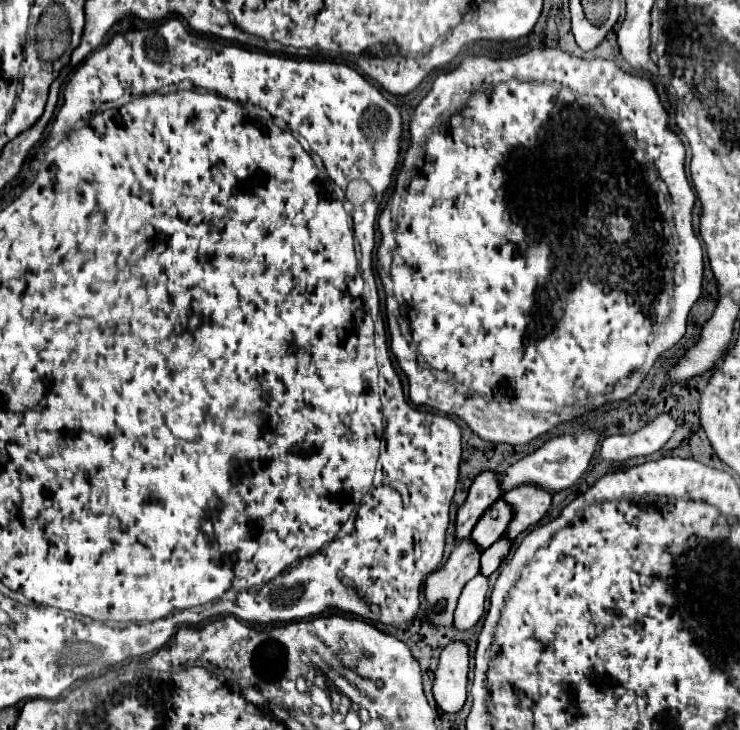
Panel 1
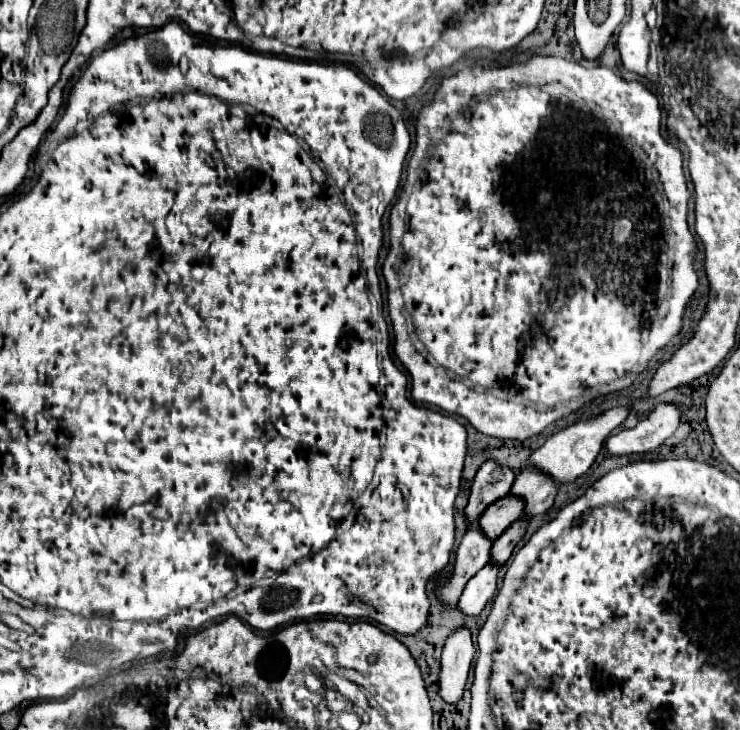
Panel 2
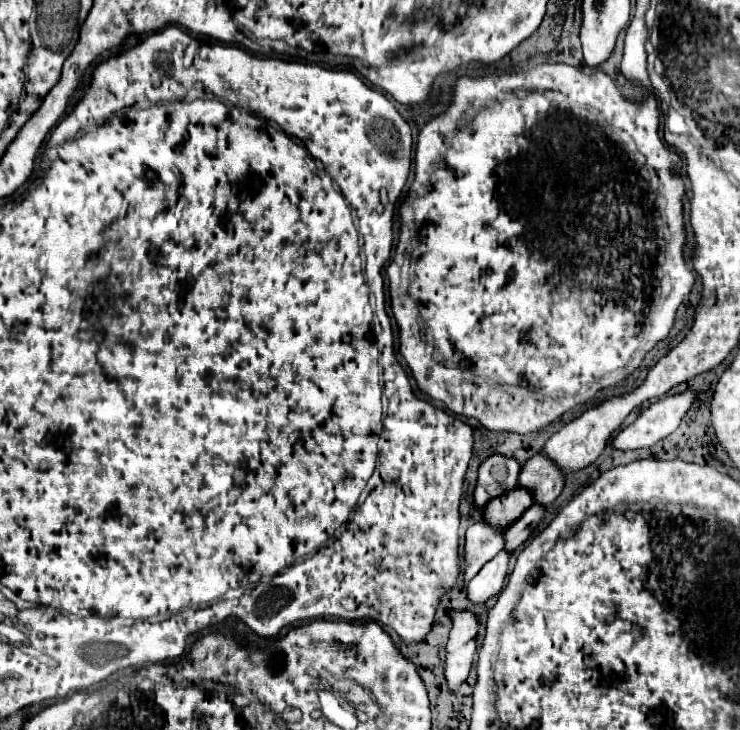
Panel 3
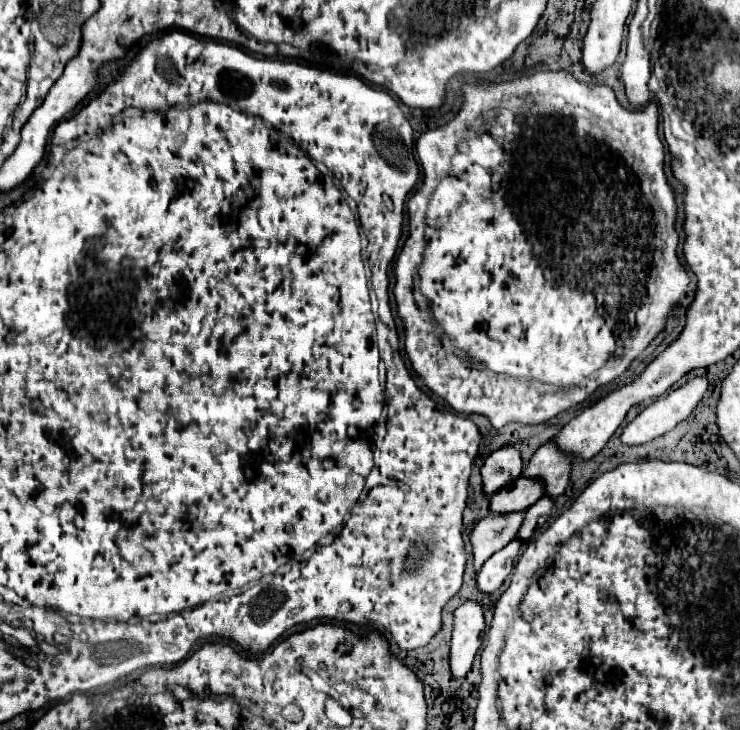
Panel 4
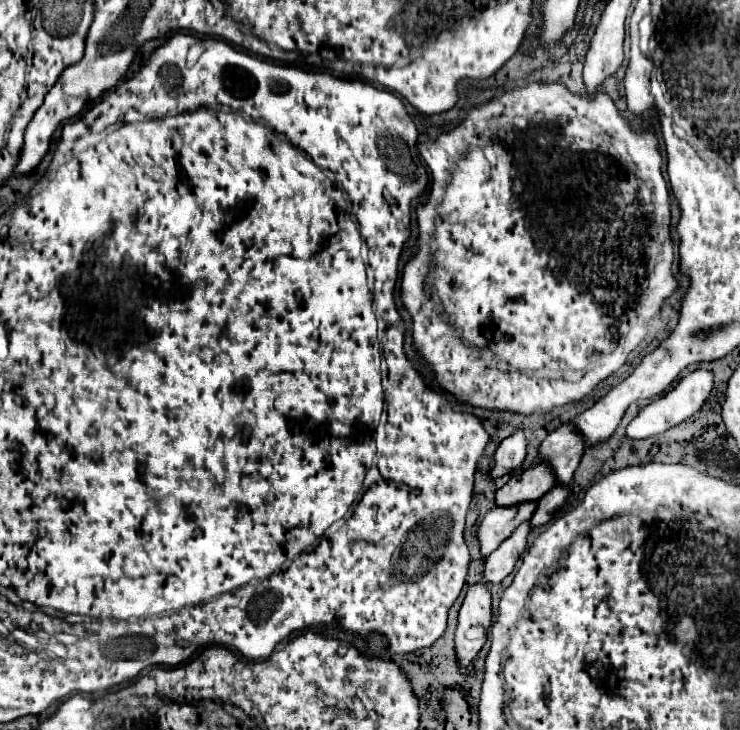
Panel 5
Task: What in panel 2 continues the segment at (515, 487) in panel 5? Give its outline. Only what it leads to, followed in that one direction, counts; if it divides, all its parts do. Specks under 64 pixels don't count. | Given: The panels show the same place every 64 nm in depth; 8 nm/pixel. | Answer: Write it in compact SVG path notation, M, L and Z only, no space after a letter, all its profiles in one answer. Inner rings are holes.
M504 496L492 502L484 510L484 514L478 520L478 528L480 532L484 532L484 536L488 536L490 540L496 540L512 522L520 518L522 510L524 510L524 502L520 498Z

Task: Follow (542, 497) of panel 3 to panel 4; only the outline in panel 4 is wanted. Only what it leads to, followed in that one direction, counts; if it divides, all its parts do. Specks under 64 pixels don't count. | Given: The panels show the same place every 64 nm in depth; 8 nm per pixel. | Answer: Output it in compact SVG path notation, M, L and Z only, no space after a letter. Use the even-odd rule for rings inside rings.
M554 442L540 446L530 458L528 466L522 470L522 476L540 480L544 484L544 494L550 498L560 496L570 480L572 460L556 448Z

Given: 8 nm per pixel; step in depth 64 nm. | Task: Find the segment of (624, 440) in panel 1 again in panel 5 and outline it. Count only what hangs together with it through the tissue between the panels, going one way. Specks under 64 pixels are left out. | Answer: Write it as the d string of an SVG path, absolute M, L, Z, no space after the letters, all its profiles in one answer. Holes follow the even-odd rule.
M694 370L690 372L688 376L684 376L676 388L672 388L668 394L662 394L660 398L656 398L654 402L650 402L648 406L644 406L640 410L640 414L628 424L626 428L626 438L628 440L646 440L650 436L656 436L656 434L662 434L666 430L670 430L672 426L688 420L694 412L700 410L700 406L704 404L704 400L710 396L710 390L712 390L712 384L714 384L714 376L708 372L708 370Z

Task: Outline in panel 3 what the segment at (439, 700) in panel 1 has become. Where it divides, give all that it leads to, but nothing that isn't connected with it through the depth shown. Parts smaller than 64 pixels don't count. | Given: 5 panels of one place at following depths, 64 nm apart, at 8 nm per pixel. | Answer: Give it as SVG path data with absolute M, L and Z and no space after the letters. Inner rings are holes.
M454 612L454 626L446 644L446 668L444 678L448 690L454 692L462 682L466 682L472 658L476 654L476 632L478 620L472 612Z

